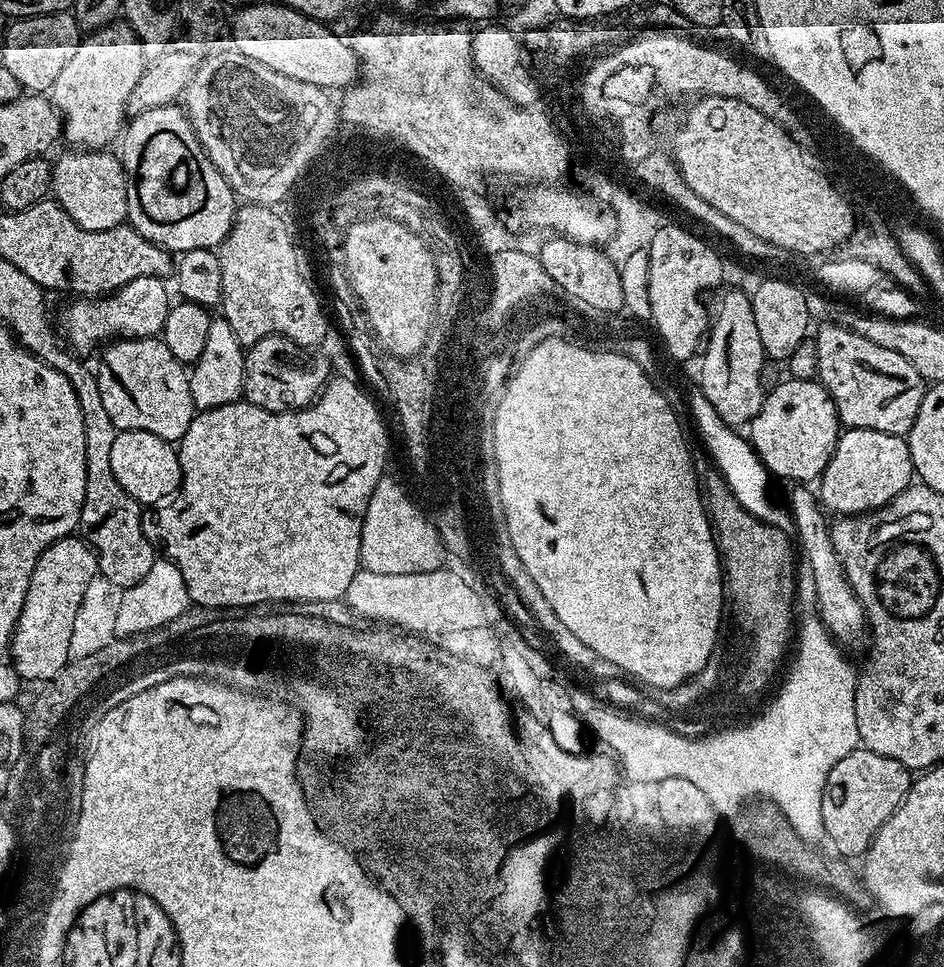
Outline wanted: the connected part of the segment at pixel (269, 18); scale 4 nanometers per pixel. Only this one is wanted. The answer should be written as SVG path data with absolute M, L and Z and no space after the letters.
M283 3L255 4L241 7L235 14L236 25L232 32L236 35L235 47L246 58L286 74L286 78L298 78L298 82L310 82L325 90L343 90L356 83L360 75L360 63L351 43L336 32L331 32L327 23L303 16Z

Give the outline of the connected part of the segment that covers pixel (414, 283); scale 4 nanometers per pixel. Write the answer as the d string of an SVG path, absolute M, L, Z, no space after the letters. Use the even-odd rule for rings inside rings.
M373 218L350 225L343 233L342 267L351 284L351 295L360 299L359 307L369 316L369 325L374 336L379 340L379 347L388 351L389 357L409 358L416 356L426 342L428 332L436 319L436 287L438 274L434 258L422 242L419 231L413 231L399 219L382 220Z

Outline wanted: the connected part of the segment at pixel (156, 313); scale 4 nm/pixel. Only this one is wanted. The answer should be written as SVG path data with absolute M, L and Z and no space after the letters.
M159 276L134 278L134 282L126 282L126 286L122 286L117 292L109 292L107 296L73 299L73 304L64 312L63 339L77 353L85 354L91 348L99 349L105 342L117 338L159 337L163 333L170 307L168 288L164 284L167 283Z

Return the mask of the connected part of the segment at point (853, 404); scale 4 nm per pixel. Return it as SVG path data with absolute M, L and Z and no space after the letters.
M835 322L822 325L814 332L814 339L818 346L818 380L830 394L840 415L841 425L907 437L926 391L926 381L920 377L918 370L914 370L914 366L910 366L902 354L894 354L894 350L886 350L883 346L874 346L874 342L862 338L862 334L854 334Z

